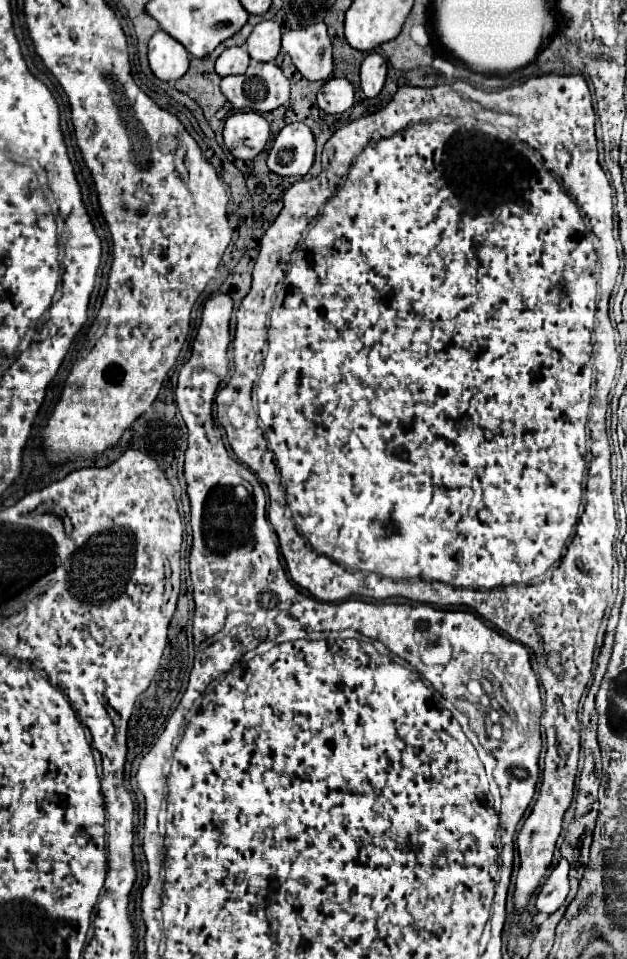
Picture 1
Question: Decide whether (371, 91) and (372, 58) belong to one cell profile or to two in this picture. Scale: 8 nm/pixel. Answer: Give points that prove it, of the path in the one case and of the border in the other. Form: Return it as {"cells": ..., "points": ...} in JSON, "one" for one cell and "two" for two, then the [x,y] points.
{"cells":"one","points":[[369,89]]}

